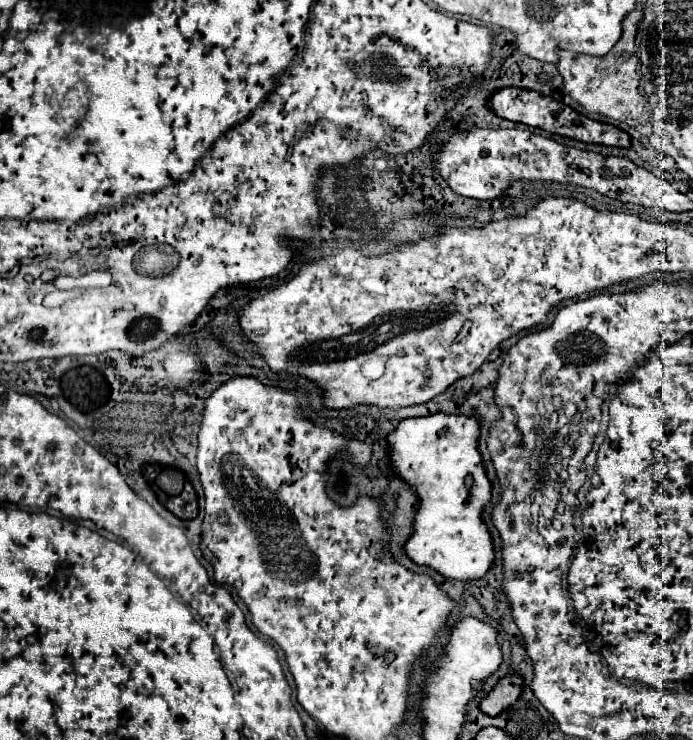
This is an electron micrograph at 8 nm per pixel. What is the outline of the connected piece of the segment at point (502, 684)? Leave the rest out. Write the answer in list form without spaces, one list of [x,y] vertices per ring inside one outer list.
[[[509,673],[495,685],[495,689],[481,701],[479,707],[483,713],[495,717],[519,701],[521,689],[523,689],[523,677]]]

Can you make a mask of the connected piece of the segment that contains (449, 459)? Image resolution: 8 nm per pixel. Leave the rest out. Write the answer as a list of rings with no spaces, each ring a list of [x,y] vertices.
[[[435,413],[403,419],[397,431],[387,437],[393,469],[415,487],[421,499],[415,515],[415,529],[405,551],[415,563],[429,565],[441,575],[457,581],[477,581],[481,575],[487,575],[495,563],[493,537],[481,517],[491,501],[493,487],[477,447],[479,435],[479,419]]]

